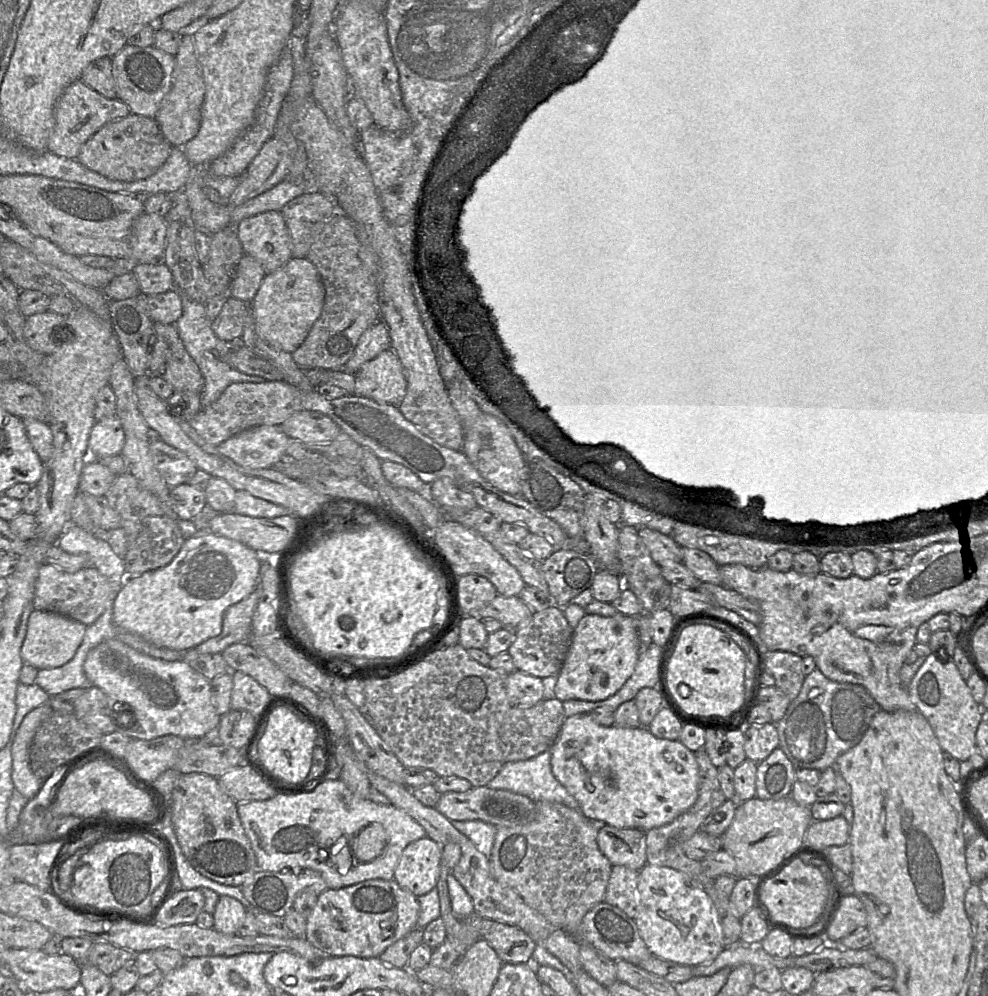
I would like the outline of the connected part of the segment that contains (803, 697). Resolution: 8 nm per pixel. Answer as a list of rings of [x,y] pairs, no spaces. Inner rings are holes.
[[[816,667],[805,676],[799,694],[790,702],[784,716],[776,723],[779,747],[796,768],[824,770],[834,767],[840,755],[861,741],[873,716],[880,710],[881,707],[864,687],[832,681]]]

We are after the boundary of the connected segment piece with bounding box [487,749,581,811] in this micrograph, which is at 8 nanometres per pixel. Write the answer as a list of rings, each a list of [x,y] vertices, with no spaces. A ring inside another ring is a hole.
[[[551,749],[527,760],[506,762],[487,787],[522,794],[535,802],[549,801],[581,811],[576,799],[552,773]]]

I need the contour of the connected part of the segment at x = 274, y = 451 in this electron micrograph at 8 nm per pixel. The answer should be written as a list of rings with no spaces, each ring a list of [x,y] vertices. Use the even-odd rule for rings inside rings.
[[[260,425],[230,437],[217,450],[242,467],[265,469],[286,455],[290,439],[279,425]]]

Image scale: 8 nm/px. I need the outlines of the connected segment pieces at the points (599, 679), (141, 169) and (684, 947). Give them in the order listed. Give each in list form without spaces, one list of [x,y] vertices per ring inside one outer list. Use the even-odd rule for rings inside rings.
[[[618,612],[611,617],[585,614],[572,631],[572,639],[565,661],[558,673],[555,698],[564,702],[578,699],[601,701],[616,694],[632,676],[641,650],[637,631],[637,617]]]
[[[129,114],[100,128],[83,145],[76,159],[88,169],[109,179],[131,182],[156,173],[169,157],[172,148],[155,119]]]
[[[645,864],[639,871],[638,914],[634,918],[639,933],[652,955],[678,964],[695,967],[715,959],[725,948],[715,905],[699,885],[686,873],[669,867]]]

